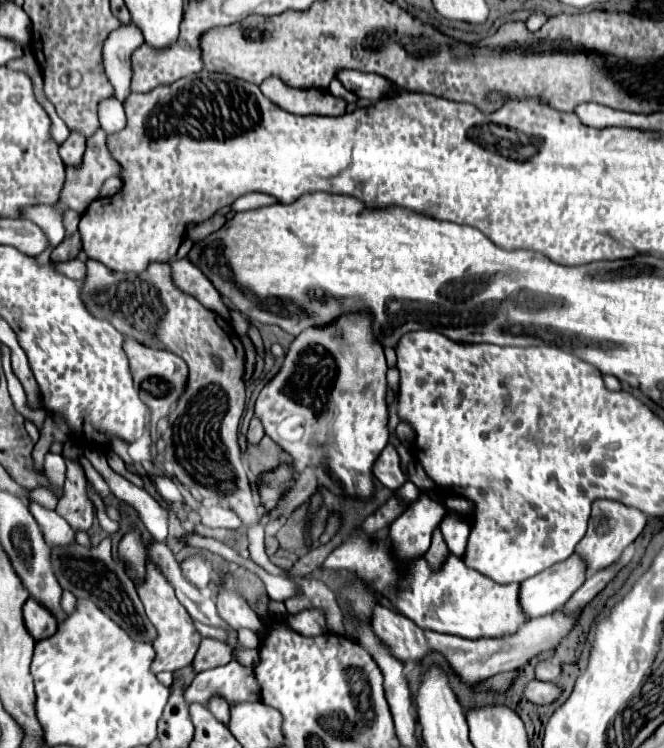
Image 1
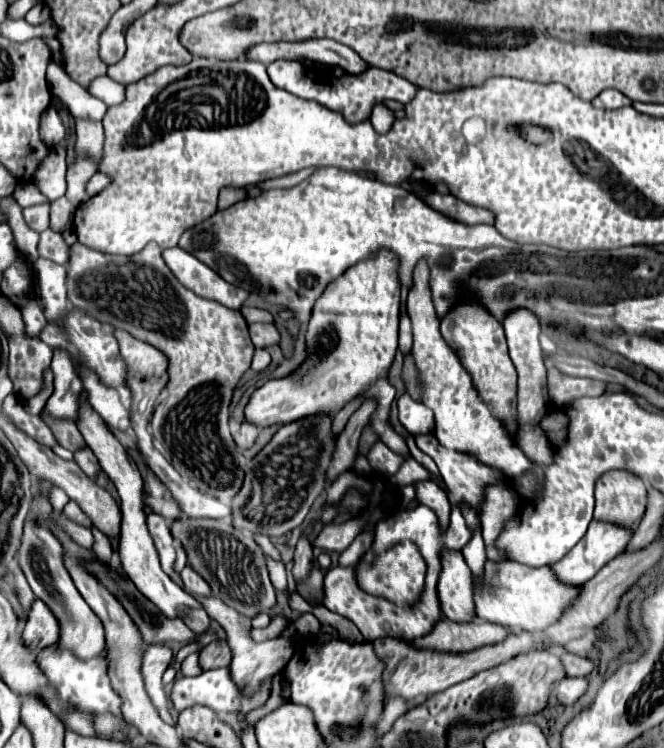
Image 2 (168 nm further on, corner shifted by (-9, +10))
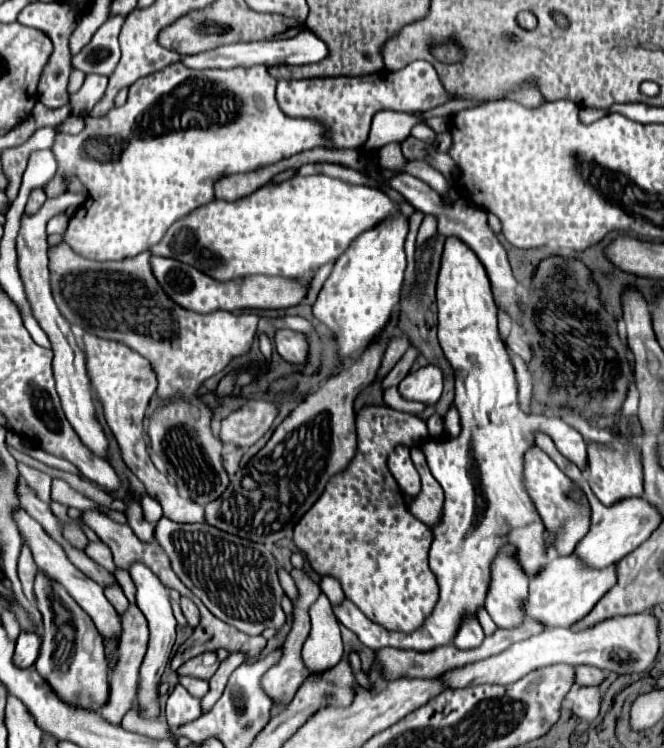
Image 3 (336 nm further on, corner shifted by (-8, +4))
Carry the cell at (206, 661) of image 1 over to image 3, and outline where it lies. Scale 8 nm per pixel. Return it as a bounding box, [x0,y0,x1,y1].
[177,652,219,680]

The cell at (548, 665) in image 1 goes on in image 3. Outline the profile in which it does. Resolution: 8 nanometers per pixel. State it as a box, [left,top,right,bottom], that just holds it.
[575,666,605,686]

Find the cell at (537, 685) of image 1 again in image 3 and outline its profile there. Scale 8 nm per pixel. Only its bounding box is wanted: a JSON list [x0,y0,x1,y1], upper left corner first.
[565,686,601,720]

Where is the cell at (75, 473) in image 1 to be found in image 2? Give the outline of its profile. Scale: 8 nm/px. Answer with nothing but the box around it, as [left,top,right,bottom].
[62,502,92,528]

